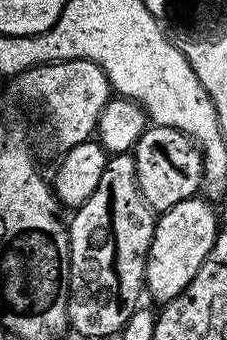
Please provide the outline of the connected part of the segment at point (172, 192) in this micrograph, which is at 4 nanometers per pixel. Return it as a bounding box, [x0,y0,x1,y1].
[134,125,202,212]

